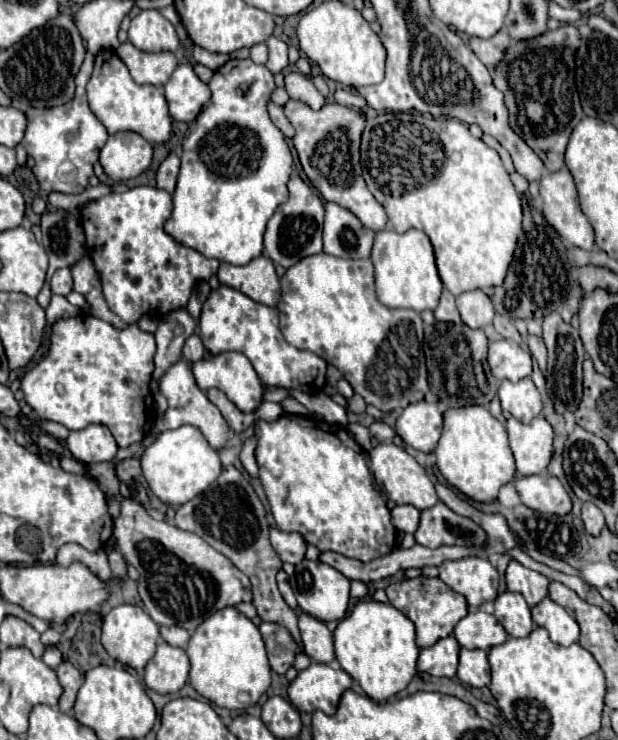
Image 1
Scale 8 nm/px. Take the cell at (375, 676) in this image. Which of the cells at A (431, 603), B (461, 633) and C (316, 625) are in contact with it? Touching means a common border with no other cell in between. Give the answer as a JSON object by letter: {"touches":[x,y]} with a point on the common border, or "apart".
{"A":{"touches":[408,619]},"B":"apart","C":{"touches":[333,648]}}

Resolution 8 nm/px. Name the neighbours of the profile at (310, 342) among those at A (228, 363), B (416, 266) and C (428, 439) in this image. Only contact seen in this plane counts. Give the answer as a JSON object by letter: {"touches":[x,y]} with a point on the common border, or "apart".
{"A":"apart","B":{"touches":[378,298]},"C":{"touches":[417,401]}}

